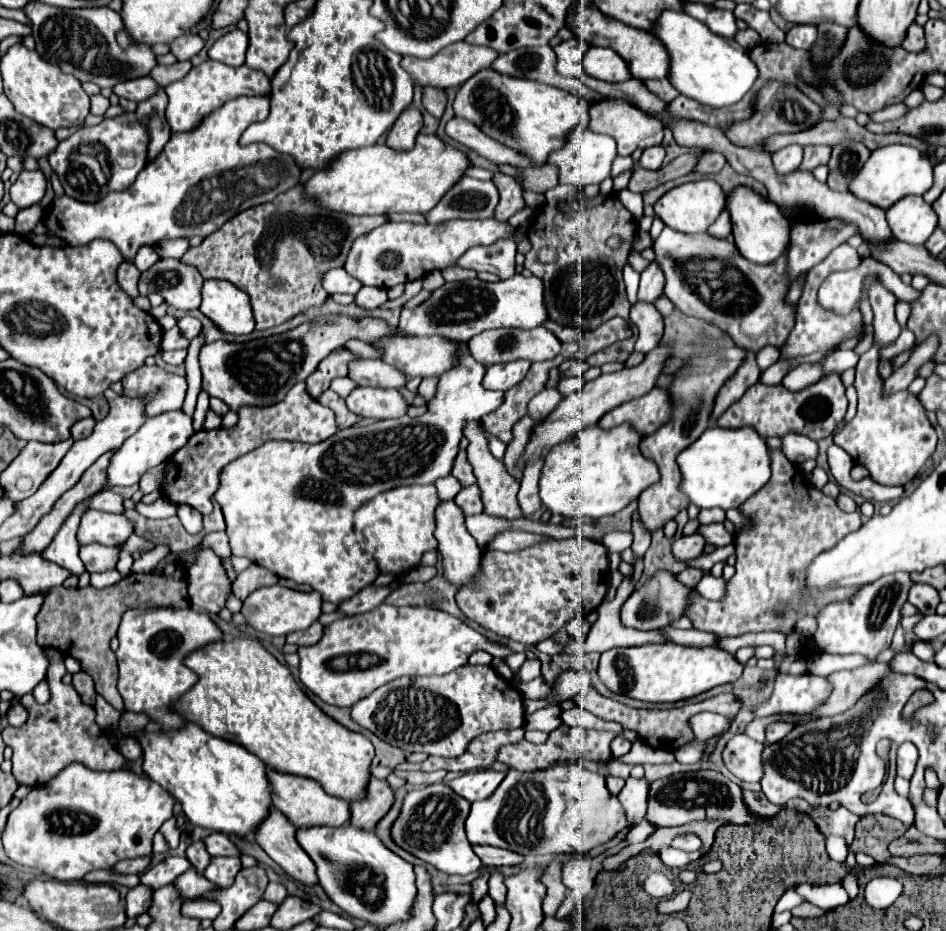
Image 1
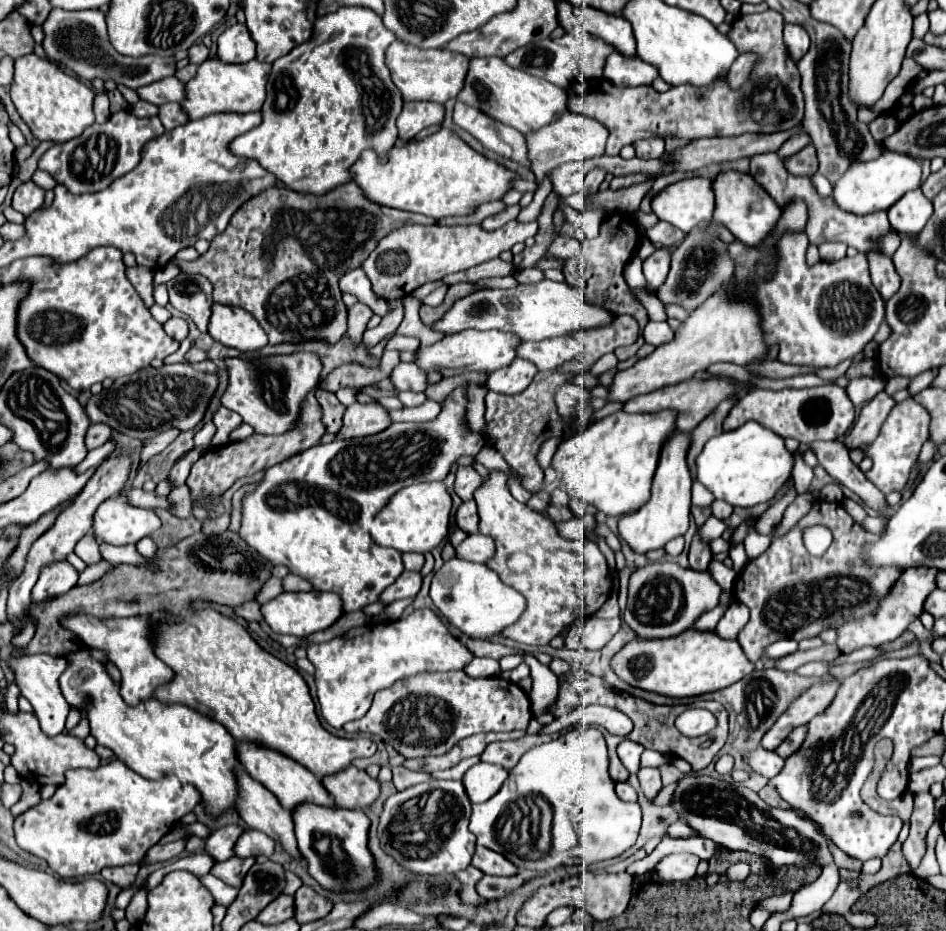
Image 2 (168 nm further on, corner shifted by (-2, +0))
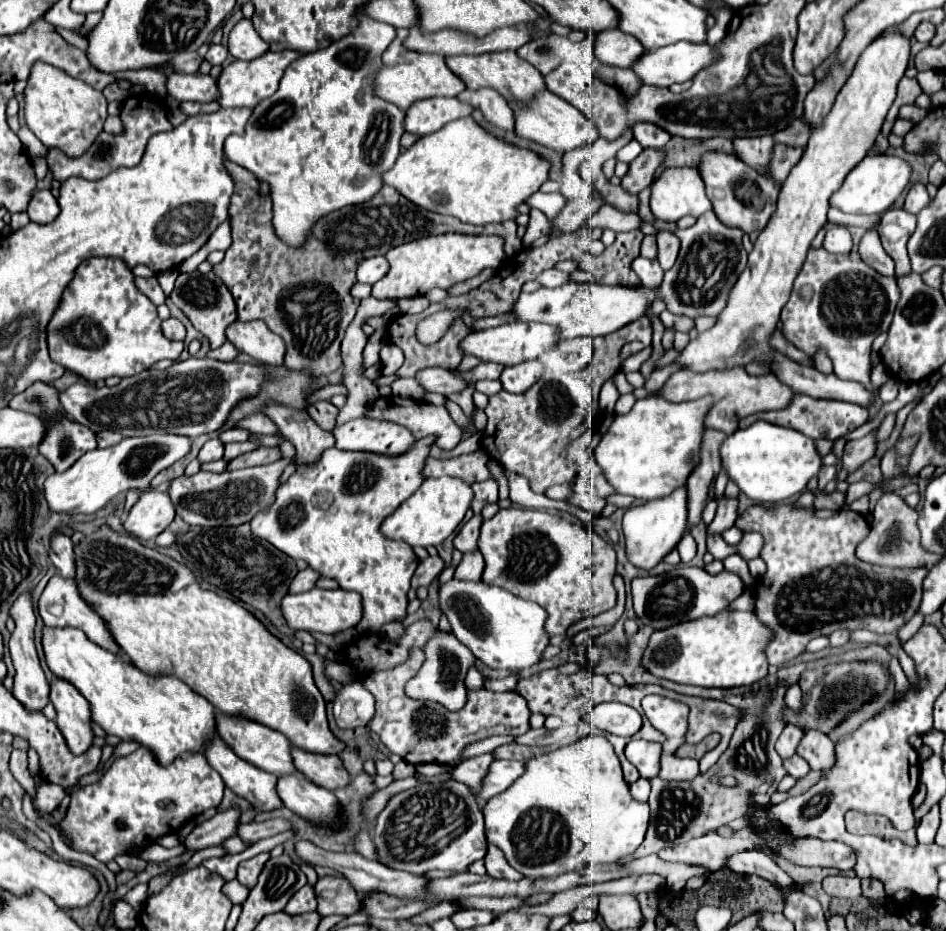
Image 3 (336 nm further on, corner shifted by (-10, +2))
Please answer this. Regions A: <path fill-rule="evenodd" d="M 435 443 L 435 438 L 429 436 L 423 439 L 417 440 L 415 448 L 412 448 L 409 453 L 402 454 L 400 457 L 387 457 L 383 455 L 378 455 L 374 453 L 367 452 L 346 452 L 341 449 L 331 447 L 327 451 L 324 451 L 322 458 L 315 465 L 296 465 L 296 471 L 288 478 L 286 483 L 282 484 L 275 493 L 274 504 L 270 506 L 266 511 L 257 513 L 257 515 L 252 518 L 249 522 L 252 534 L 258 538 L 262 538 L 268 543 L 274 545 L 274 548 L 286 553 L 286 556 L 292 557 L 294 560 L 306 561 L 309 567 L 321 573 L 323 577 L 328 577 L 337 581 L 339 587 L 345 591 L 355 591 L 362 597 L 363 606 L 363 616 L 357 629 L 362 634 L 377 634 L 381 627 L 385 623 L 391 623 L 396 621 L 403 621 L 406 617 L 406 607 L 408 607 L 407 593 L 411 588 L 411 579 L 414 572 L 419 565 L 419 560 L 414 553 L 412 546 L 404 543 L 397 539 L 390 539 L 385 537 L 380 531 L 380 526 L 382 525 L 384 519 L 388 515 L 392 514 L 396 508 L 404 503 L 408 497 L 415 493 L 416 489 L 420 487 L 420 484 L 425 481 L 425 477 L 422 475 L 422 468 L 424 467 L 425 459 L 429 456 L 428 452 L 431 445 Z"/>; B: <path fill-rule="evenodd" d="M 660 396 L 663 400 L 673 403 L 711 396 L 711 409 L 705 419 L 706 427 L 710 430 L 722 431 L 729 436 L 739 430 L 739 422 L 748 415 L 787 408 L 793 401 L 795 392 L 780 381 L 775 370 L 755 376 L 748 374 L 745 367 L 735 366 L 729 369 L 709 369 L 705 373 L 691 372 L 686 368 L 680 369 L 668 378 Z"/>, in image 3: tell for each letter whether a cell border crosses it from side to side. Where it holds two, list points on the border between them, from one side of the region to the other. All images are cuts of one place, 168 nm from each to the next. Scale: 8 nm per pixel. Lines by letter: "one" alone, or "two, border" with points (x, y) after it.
A: one
B: one

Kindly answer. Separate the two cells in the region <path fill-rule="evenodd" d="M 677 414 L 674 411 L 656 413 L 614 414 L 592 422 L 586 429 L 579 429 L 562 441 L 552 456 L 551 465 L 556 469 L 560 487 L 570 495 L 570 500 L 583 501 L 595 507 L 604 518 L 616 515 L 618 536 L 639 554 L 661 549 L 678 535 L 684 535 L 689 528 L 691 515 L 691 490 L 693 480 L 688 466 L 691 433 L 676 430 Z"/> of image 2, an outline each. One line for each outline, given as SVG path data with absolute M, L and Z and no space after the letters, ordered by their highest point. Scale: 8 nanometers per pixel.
M669 410L656 413L617 411L604 419L592 422L586 429L579 429L558 445L551 462L558 473L557 482L560 481L560 487L570 495L570 500L578 499L595 507L604 518L607 515L616 515L615 518L619 519L627 513L634 513L650 499L653 478L661 457L661 447L671 432L676 430L676 418L676 412Z
M678 430L671 432L661 447L661 457L659 457L653 478L650 499L641 509L634 511L634 513L627 513L616 521L618 529L615 527L615 531L618 536L639 554L664 548L670 539L674 539L678 535L683 536L689 528L691 490L694 480L687 460L690 442L691 433Z

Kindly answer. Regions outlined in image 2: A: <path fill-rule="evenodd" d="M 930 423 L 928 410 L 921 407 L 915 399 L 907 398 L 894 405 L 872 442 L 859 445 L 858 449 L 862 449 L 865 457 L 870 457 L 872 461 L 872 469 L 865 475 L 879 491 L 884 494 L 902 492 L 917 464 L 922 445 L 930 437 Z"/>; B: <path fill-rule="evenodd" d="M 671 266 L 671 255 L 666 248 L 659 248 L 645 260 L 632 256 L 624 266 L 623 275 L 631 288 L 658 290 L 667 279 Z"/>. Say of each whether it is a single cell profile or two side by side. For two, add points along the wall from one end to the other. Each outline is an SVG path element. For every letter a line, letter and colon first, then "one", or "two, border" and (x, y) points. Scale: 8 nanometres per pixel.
A: one
B: two, border (643, 260), (642, 274), (650, 288)

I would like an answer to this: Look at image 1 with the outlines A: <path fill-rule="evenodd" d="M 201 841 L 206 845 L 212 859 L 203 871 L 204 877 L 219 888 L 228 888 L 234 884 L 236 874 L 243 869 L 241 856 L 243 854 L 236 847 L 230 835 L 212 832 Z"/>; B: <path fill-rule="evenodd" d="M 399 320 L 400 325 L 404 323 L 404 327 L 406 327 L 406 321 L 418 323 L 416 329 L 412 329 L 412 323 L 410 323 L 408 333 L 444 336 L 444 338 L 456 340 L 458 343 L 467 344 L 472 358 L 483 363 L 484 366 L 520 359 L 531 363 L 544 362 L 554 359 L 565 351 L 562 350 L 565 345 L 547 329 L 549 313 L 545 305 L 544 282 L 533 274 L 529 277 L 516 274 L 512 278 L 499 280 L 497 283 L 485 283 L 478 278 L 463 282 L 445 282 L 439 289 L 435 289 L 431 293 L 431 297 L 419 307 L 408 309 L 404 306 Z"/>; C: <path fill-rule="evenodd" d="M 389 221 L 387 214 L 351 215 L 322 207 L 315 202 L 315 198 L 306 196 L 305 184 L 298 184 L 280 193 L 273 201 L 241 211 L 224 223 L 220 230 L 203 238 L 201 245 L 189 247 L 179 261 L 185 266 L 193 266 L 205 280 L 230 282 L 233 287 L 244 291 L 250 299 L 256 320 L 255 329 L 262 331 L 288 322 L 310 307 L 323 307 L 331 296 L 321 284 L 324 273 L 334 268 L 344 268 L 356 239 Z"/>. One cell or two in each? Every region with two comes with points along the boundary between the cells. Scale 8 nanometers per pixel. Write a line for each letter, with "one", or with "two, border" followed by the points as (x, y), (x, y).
A: two, border (212, 857), (216, 855), (240, 857)
B: two, border (545, 325), (525, 330), (506, 327), (488, 329), (476, 334), (467, 343)
C: one

